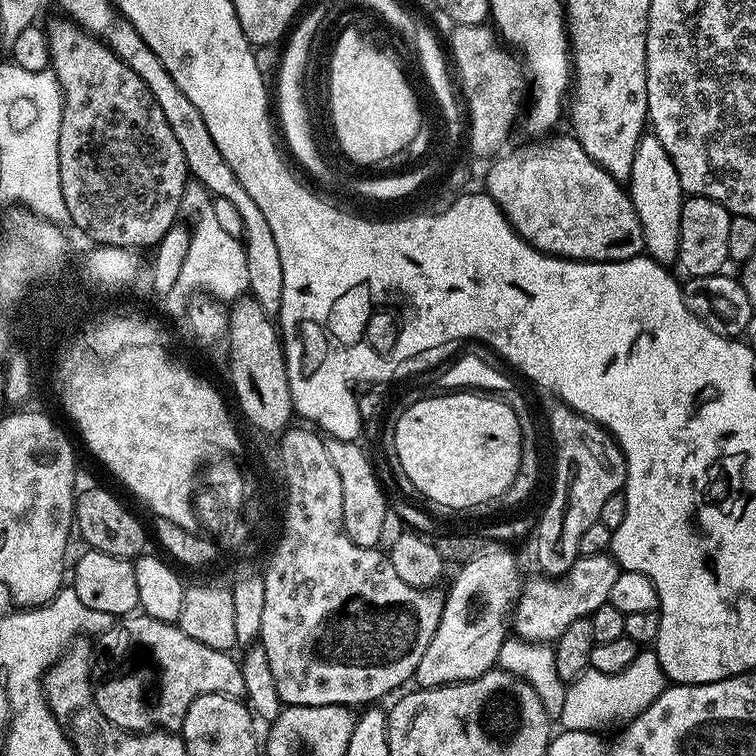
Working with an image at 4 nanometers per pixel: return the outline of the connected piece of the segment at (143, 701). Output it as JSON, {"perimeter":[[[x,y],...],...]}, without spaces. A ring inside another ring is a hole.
{"perimeter":[[[140,614],[138,647],[140,660],[144,660],[144,672],[140,672],[140,680],[124,680],[124,684],[104,684],[104,688],[100,688],[100,700],[96,703],[108,720],[116,716],[116,725],[128,732],[150,732],[161,728],[165,732],[179,733],[186,718],[186,710],[190,710],[190,702],[194,702],[194,698],[202,694],[226,694],[237,698],[244,696],[241,661],[237,657],[235,660],[232,652],[210,650],[210,646],[194,642],[190,634],[182,631],[179,623]]]}

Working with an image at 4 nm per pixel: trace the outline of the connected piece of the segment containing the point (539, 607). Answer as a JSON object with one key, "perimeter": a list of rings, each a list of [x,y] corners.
{"perimeter":[[[599,552],[578,557],[571,570],[559,579],[543,574],[536,574],[533,580],[525,579],[514,609],[515,635],[521,640],[533,640],[535,644],[556,641],[570,622],[592,616],[598,606],[608,603],[610,589],[621,571],[612,555]]]}

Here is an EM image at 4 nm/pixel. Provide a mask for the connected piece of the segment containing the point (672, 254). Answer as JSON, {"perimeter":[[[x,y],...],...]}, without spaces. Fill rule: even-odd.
{"perimeter":[[[646,134],[638,142],[626,191],[632,197],[636,217],[642,226],[644,252],[662,265],[671,265],[678,254],[678,222],[682,222],[686,193],[678,178],[678,170],[674,170],[674,162],[670,162],[670,154],[666,154],[656,136]]]}

